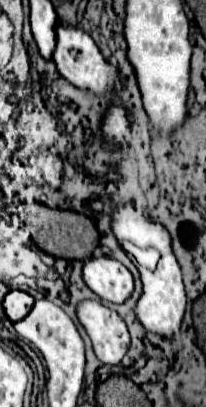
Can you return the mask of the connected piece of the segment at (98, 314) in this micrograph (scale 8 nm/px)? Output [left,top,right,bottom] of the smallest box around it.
[76,300,130,364]

